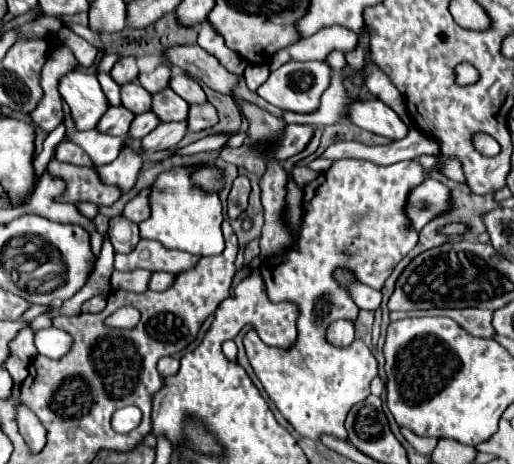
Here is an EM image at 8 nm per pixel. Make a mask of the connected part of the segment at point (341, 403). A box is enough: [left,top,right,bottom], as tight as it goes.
[244,158,424,442]

